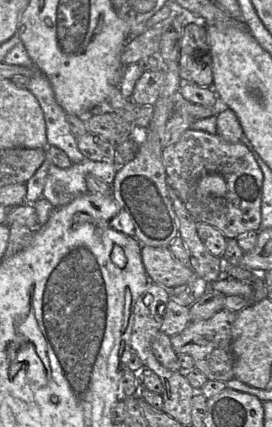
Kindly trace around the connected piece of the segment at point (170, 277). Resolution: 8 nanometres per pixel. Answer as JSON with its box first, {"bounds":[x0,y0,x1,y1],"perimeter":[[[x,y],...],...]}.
{"bounds":[141,246,194,290],"perimeter":[[[142,246],[141,255],[150,280],[167,290],[187,283],[194,275],[192,268],[181,264],[168,247]]]}

